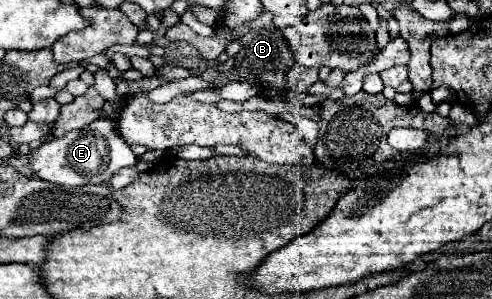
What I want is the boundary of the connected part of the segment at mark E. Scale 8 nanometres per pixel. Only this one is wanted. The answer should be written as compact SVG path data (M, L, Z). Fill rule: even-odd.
M110 119L94 121L80 131L66 133L64 137L52 139L42 147L30 151L32 171L44 181L52 181L64 187L82 187L86 183L106 183L122 167L130 167L134 163L136 163L136 155L132 153L130 145L126 145L124 141L120 141L120 137L116 137L116 133L112 133Z

